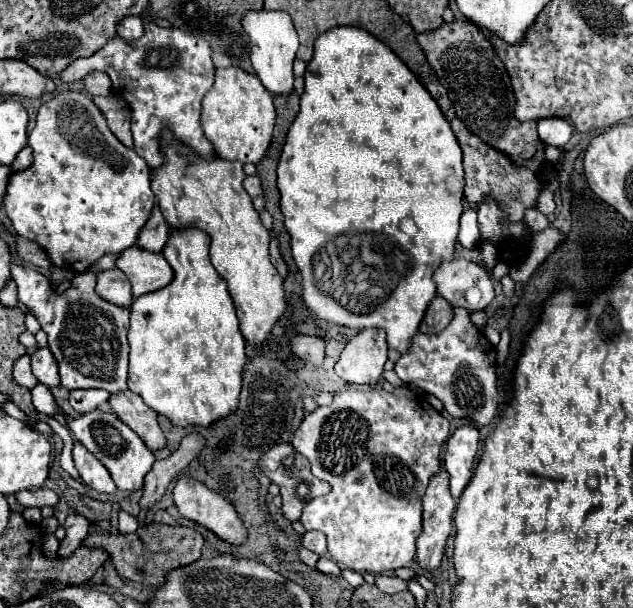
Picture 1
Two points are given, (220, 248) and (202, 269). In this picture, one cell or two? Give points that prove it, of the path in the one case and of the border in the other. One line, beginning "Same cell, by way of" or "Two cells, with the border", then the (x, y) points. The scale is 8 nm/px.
Two cells, with the border (187, 227), (199, 227), (211, 238), (209, 249), (211, 263), (217, 270), (217, 273), (221, 275), (222, 280), (226, 282), (231, 297)

